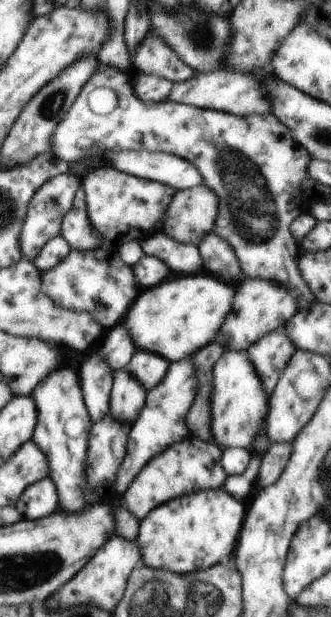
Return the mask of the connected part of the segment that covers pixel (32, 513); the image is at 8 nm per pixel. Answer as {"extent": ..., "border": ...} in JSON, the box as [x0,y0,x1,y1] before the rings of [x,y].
{"extent":[16,476,59,519],"border":[[[47,476],[32,483],[20,495],[19,501],[16,503],[17,511],[22,512],[22,517],[25,519],[41,519],[47,517],[51,513],[55,513],[59,509],[59,495],[57,495],[57,488],[55,482]]]}

